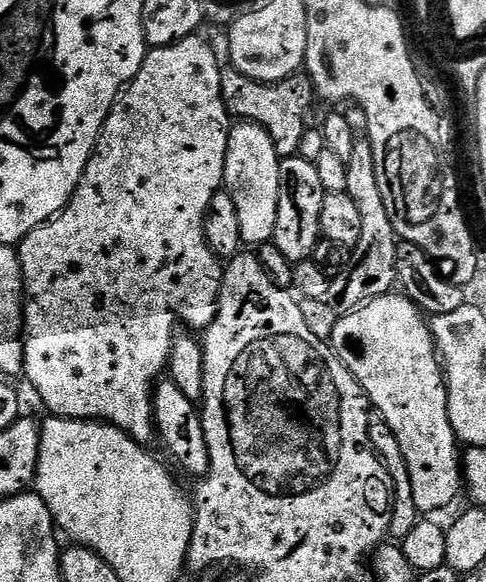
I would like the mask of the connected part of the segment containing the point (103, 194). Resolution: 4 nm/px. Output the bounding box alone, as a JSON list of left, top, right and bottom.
[17,35,232,443]

